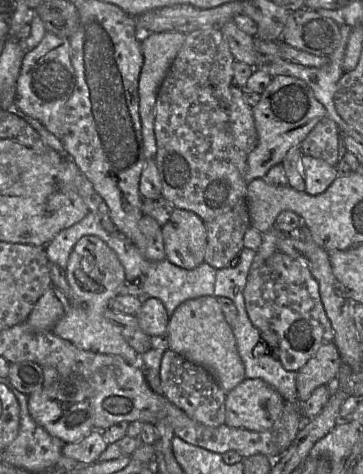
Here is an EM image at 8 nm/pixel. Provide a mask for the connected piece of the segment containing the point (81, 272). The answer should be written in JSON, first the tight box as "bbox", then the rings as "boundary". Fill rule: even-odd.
{"bbox":[52,236,141,368],"boundary":[[[83,236],[74,246],[64,270],[72,292],[72,301],[52,333],[70,341],[81,350],[117,355],[128,364],[141,368],[141,358],[125,341],[118,328],[104,317],[104,311],[119,286],[126,280],[124,269],[115,252],[100,238]]]}

